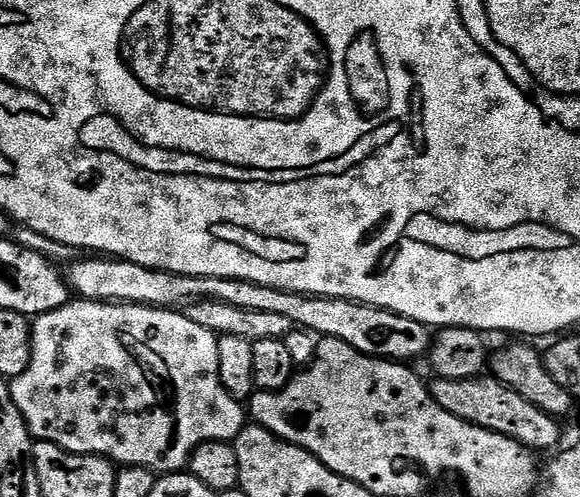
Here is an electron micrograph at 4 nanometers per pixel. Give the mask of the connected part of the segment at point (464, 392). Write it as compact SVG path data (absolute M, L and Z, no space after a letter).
M477 378L475 380L441 380L433 379L430 391L434 402L442 406L454 418L462 418L479 428L502 434L514 442L524 444L533 450L552 448L560 440L560 428L557 417L544 412L538 406L526 402L522 394L508 388L501 380L495 378Z

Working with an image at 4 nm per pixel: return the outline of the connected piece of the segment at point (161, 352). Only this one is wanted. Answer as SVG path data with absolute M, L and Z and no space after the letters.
M73 299L63 304L58 310L35 317L32 326L32 361L20 376L11 377L12 397L18 410L28 423L28 431L36 440L54 442L74 454L90 454L104 456L117 466L130 468L148 468L157 474L182 472L189 467L194 450L206 442L215 440L235 441L246 426L246 408L239 400L235 400L224 389L218 366L218 337L206 330L206 326L198 326L180 310L170 308L151 308L145 304L103 304L100 300Z

